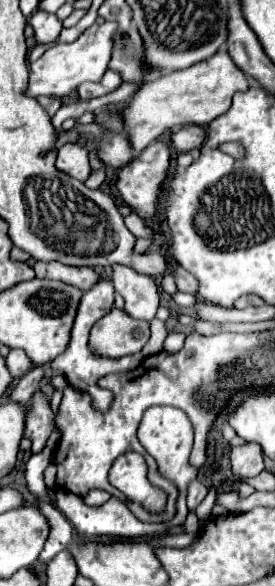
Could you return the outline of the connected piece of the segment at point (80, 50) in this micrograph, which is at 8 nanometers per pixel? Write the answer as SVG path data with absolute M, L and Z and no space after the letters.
M116 22L92 24L78 40L70 44L50 46L36 62L30 64L30 84L28 96L58 96L66 98L76 92L82 82L98 82L108 70L108 60L112 58L112 44L116 34Z

